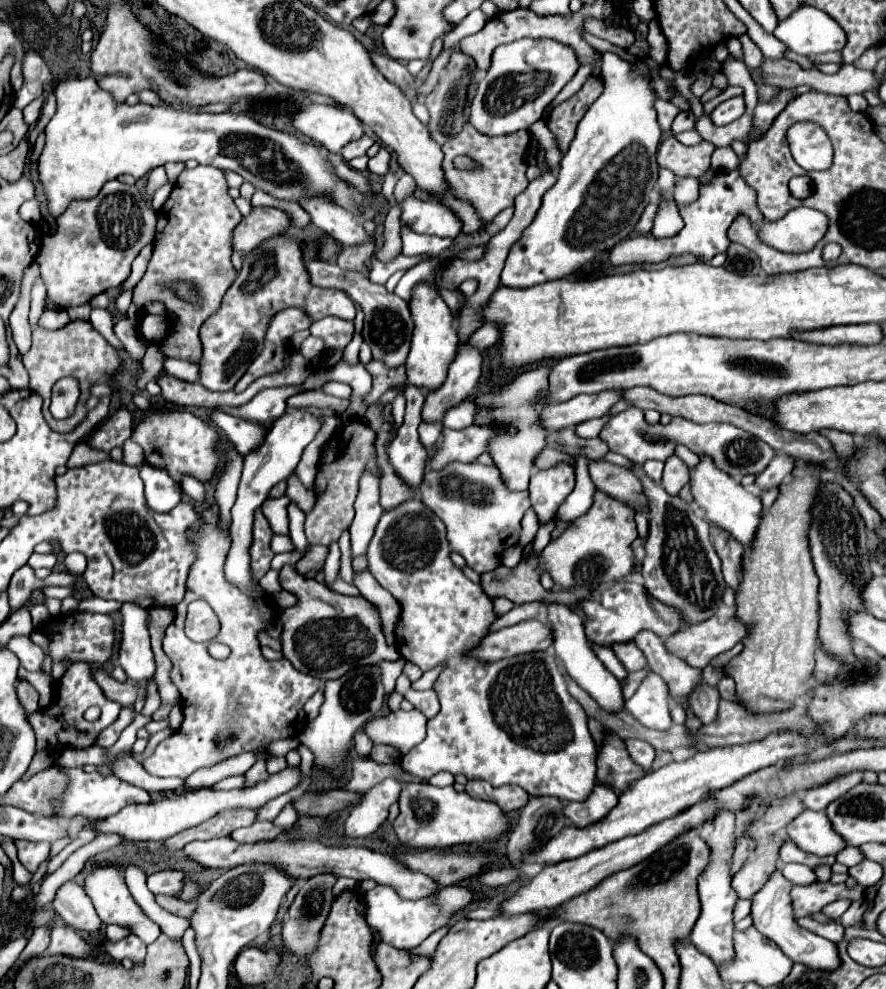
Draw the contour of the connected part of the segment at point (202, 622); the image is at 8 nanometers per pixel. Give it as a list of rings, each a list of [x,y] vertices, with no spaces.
[[[196,600],[188,606],[188,616],[186,616],[186,636],[194,642],[208,642],[212,640],[220,630],[220,622],[218,616],[214,614],[214,610],[204,602],[204,600]]]

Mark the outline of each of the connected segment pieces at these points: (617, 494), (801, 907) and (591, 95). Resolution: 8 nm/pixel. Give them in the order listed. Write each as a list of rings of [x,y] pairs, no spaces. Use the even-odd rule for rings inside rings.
[[[596,460],[588,462],[588,472],[600,492],[628,504],[634,512],[648,508],[648,498],[644,494],[642,482],[628,468],[610,464],[606,460]]]
[[[814,882],[808,886],[794,886],[792,888],[792,900],[794,900],[794,912],[798,918],[810,916],[820,912],[826,904],[848,898],[848,900],[862,900],[864,898],[864,886],[856,884],[854,888],[848,888],[846,884],[832,884],[832,882]]]
[[[586,82],[580,92],[576,92],[570,100],[556,106],[548,116],[546,124],[556,134],[562,152],[566,152],[566,148],[570,146],[578,122],[586,114],[588,106],[600,96],[600,92],[602,92],[602,82]]]

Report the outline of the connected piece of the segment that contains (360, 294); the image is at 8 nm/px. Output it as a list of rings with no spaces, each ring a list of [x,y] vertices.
[[[312,260],[312,262],[306,264],[306,270],[308,270],[310,282],[314,286],[326,286],[326,288],[344,290],[356,304],[360,304],[360,308],[366,314],[362,336],[370,344],[372,356],[376,360],[382,360],[388,366],[400,366],[400,364],[406,362],[406,356],[408,356],[408,350],[410,350],[412,328],[414,328],[412,314],[410,314],[410,308],[408,308],[406,300],[398,298],[396,294],[388,294],[384,286],[370,282],[366,274],[362,274],[362,272],[346,272],[346,270],[338,268],[336,264],[330,264],[330,262]]]

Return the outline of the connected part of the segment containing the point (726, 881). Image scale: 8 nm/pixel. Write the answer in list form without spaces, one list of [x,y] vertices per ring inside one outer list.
[[[720,812],[720,816],[716,816],[716,820],[710,820],[708,824],[704,824],[704,828],[700,830],[700,838],[708,844],[710,848],[710,862],[704,868],[704,872],[698,878],[698,892],[700,892],[700,904],[702,904],[702,914],[690,934],[690,942],[702,952],[706,954],[716,966],[724,966],[728,962],[732,962],[736,958],[734,952],[734,920],[732,920],[732,910],[734,904],[738,900],[734,888],[732,888],[732,854],[734,854],[734,846],[736,846],[736,822],[734,822],[734,814],[732,812]]]

